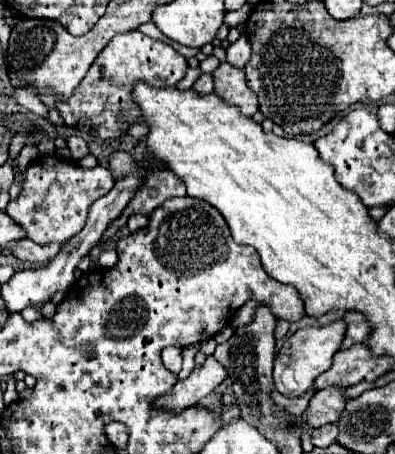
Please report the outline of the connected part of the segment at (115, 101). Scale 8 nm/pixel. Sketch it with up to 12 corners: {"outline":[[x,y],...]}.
{"outline":[[119,33],[57,111],[65,125],[121,139],[141,121],[133,83],[173,87],[187,59]]}

